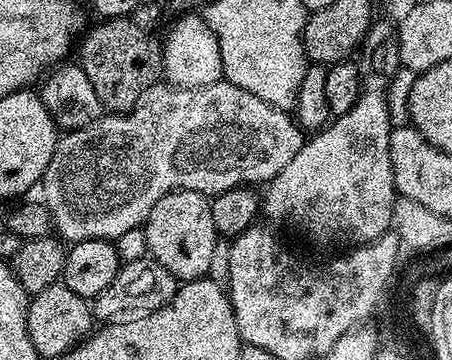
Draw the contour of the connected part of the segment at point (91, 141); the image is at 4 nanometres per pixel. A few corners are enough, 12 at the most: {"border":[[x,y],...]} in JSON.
{"border":[[160,81],[66,132],[41,202],[68,244],[171,191],[270,183],[302,149],[232,83]]}

